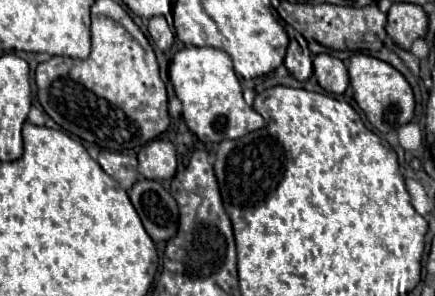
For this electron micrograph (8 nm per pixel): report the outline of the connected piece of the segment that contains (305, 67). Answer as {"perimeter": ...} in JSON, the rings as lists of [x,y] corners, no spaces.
{"perimeter":[[[291,40],[289,42],[289,48],[287,48],[287,56],[285,56],[285,66],[287,70],[297,78],[297,80],[307,80],[311,74],[313,74],[313,62],[311,62],[311,56],[309,52],[305,52],[297,40]]]}

